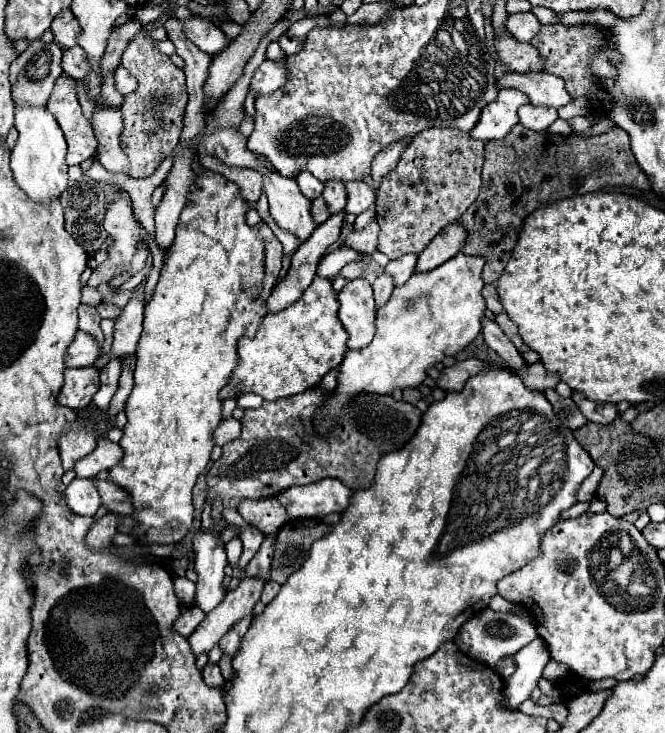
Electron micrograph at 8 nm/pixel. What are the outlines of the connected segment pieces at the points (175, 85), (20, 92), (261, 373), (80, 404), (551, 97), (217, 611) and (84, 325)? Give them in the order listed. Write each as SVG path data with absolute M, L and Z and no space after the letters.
M155 21L143 25L143 29L131 39L121 59L121 65L129 69L129 73L133 73L139 81L139 87L131 95L127 95L121 105L125 125L121 133L121 147L129 157L131 177L137 179L149 177L159 167L159 163L169 157L171 151L177 147L187 105L185 73L183 69L177 69L173 61L155 47L155 39L149 35L153 29Z
M33 41L11 65L9 79L11 79L11 95L15 107L43 107L51 95L55 79L63 73L61 69L61 47L57 43L43 43Z
M315 277L301 299L277 313L267 313L253 339L239 339L241 363L233 371L231 383L221 391L221 399L255 393L267 401L277 401L313 389L325 373L339 367L347 351L347 331L341 327L337 311L339 303L331 281Z
M95 367L65 369L65 385L59 403L69 409L85 409L99 391L99 371Z
M545 71L541 73L505 73L501 79L497 79L497 87L511 87L523 91L531 105L545 105L545 107L563 107L571 101L569 93L565 91L563 79L549 75Z
M243 577L241 583L225 593L225 599L205 615L203 623L189 637L195 655L209 653L219 639L235 625L239 619L251 615L253 605L259 601L265 581L261 577Z
M81 303L81 305L79 305L79 329L81 329L81 331L87 331L87 333L93 335L99 343L103 343L103 331L101 331L99 323L101 323L101 317L99 317L97 309L91 307L91 305Z

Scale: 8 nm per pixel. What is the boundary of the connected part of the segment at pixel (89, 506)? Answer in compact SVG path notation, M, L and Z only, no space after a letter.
M75 477L65 491L67 505L77 515L95 515L101 507L101 497L95 487L95 479L79 479Z

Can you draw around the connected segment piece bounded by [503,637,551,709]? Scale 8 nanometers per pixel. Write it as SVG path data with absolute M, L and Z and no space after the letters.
M539 637L525 645L515 655L517 669L507 679L507 687L503 691L503 705L509 709L517 709L537 687L539 679L543 677L543 669L549 663L549 649L547 643Z

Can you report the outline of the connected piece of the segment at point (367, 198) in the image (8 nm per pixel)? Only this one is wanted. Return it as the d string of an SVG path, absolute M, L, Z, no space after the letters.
M349 181L345 183L347 187L347 207L345 211L353 215L361 215L375 203L375 191L363 183L363 181Z

